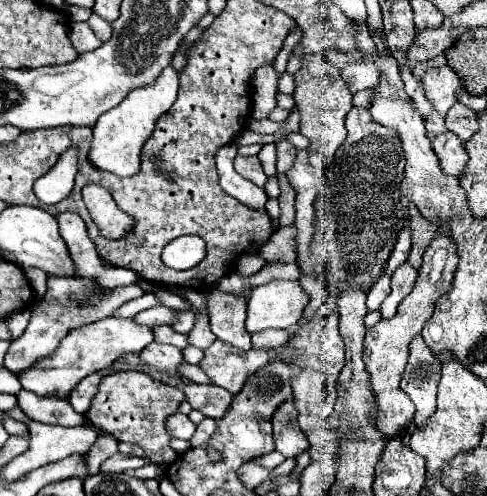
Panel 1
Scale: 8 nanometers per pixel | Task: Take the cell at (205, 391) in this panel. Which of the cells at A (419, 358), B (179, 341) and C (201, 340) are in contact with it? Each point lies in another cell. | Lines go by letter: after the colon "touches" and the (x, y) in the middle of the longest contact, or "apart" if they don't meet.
A: apart
B: apart
C: apart

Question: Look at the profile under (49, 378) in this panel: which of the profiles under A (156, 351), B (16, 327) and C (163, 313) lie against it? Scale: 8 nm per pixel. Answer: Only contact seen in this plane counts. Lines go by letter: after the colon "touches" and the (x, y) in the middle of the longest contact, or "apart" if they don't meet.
A: touches (145, 346)
B: apart
C: touches (141, 324)

